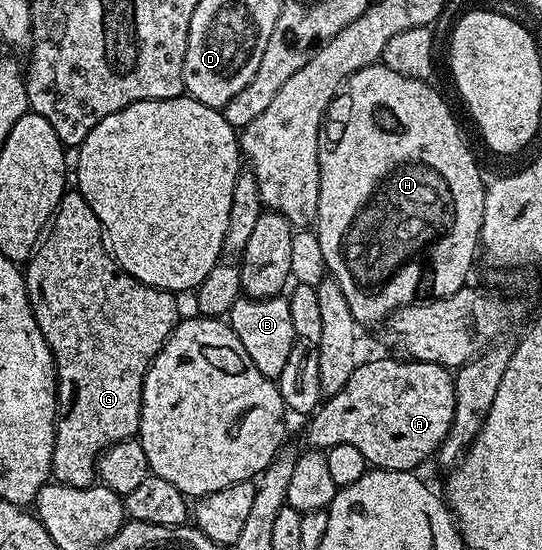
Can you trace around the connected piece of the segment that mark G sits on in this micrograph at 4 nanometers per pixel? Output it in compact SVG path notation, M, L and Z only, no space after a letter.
M76 188L66 189L65 194L59 200L53 217L41 239L37 244L28 262L24 263L23 273L25 287L31 304L31 312L39 324L39 332L43 332L43 340L47 340L47 348L53 353L53 368L57 372L57 425L53 427L53 455L51 475L54 483L70 486L71 488L87 488L98 481L97 460L107 448L111 448L116 442L122 442L137 434L141 423L141 397L143 396L143 380L147 376L147 368L155 360L157 353L163 348L163 344L171 336L171 332L177 327L179 313L177 314L177 302L168 290L151 288L135 276L131 276L121 268L109 252L107 239L102 231L95 212L91 212L91 204L80 194Z

